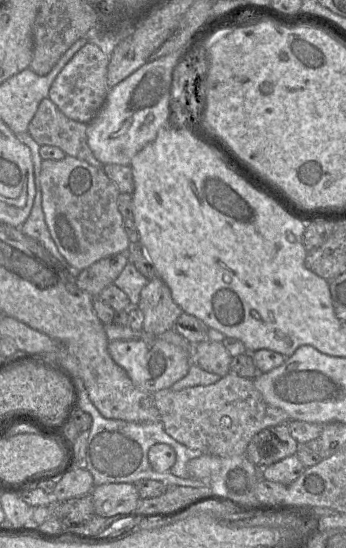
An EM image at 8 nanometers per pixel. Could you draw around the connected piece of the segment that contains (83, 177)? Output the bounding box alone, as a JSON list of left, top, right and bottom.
[40,155,129,270]

